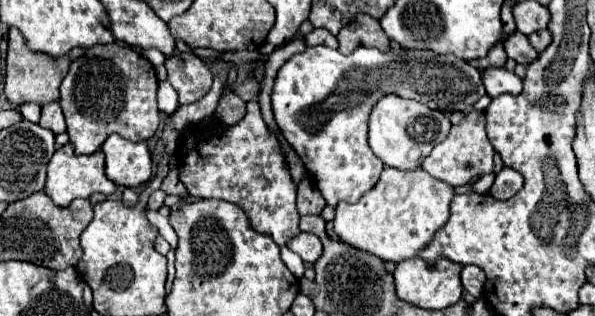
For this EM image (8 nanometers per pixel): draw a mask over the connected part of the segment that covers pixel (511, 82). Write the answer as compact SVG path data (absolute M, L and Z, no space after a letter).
M504 66L502 68L486 68L482 72L482 80L484 80L486 92L490 98L496 98L504 92L514 94L514 96L522 92L522 80L514 72L506 70Z

